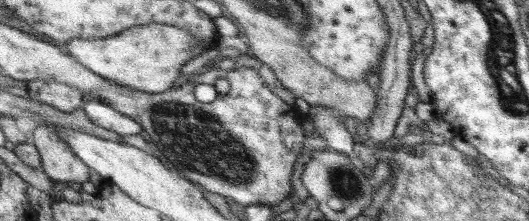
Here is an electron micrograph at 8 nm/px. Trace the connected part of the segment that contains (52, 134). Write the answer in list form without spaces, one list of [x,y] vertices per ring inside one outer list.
[[[41,124],[33,132],[33,145],[41,158],[41,169],[53,180],[81,184],[88,181],[91,168],[56,132],[57,127]]]

